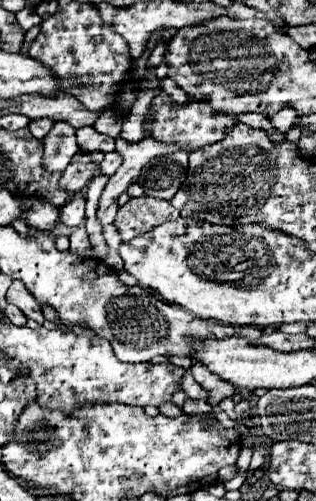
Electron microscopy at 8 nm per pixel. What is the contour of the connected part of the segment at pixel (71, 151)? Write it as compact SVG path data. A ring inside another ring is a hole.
M54 122L50 132L42 138L44 144L44 156L42 156L42 168L50 174L62 172L70 158L80 150L76 144L74 128L66 122Z

